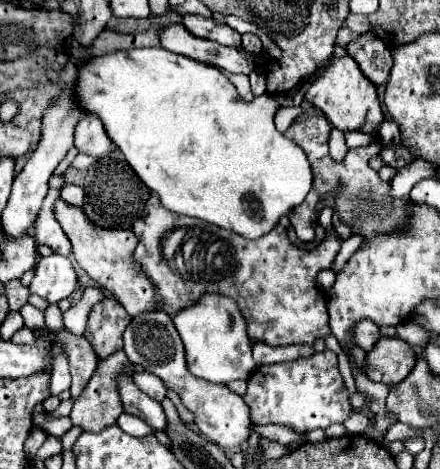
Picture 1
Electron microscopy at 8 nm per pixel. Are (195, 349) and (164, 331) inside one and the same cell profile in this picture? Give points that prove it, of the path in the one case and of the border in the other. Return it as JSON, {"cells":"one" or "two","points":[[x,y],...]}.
{"cells":"two","points":[[173,317],[174,324],[180,333],[181,341],[185,346],[188,370],[194,376],[202,378],[202,380],[228,385]]}

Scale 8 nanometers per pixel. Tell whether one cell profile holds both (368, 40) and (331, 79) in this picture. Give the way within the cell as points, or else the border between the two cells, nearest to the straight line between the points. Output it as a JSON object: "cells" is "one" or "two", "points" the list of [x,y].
{"cells":"two","points":[[347,55],[354,58],[360,70],[366,75],[366,78],[371,80],[377,87]]}

